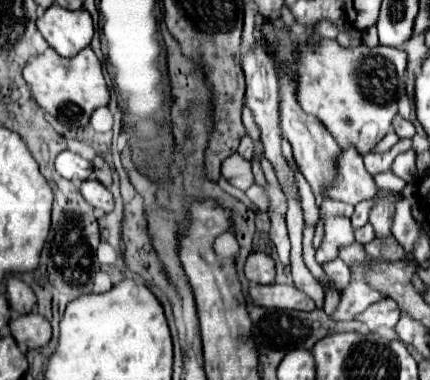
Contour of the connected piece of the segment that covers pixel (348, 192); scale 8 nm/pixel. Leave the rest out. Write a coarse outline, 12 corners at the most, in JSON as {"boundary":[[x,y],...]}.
{"boundary":[[354,148],[338,160],[326,196],[354,206],[378,190]]}

